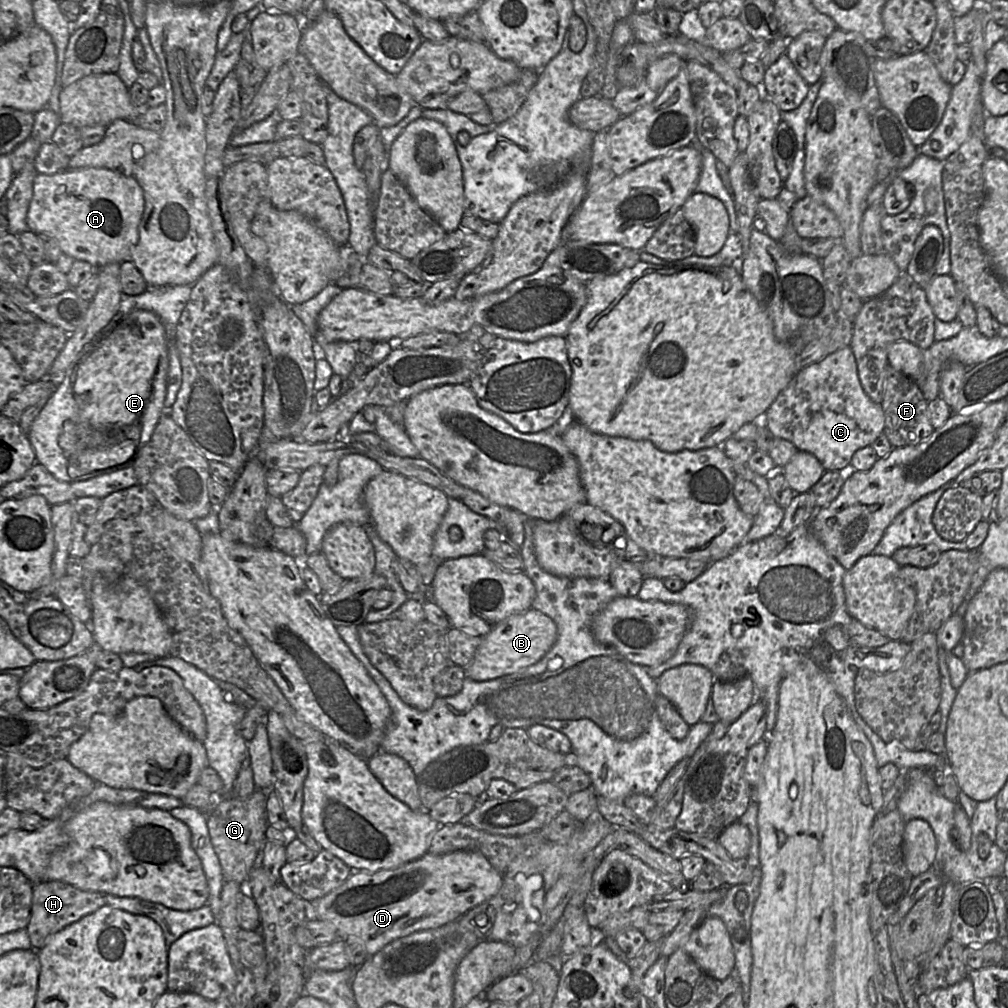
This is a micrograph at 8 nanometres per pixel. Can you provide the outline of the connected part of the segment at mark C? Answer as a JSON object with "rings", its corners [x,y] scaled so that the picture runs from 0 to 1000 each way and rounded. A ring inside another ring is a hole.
{"rings":[[[840,343],[794,367],[761,406],[759,420],[768,434],[780,436],[792,446],[807,450],[819,467],[839,467],[844,464],[846,450],[864,441],[877,430],[878,412],[875,402],[866,399],[858,390],[852,377],[847,350]]]}

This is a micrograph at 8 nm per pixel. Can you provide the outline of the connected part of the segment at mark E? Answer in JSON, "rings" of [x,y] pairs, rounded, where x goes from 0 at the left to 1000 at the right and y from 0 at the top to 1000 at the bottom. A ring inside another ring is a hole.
{"rings":[[[142,307],[117,312],[65,367],[62,379],[32,419],[27,434],[35,448],[36,459],[43,461],[57,476],[66,479],[132,462],[137,449],[165,410],[167,364],[167,338],[158,314]]]}

